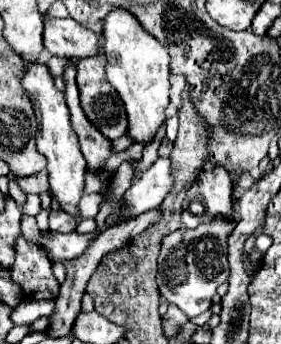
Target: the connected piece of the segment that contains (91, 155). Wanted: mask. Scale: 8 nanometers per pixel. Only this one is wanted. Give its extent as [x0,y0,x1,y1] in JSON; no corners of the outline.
[62,63,112,173]

